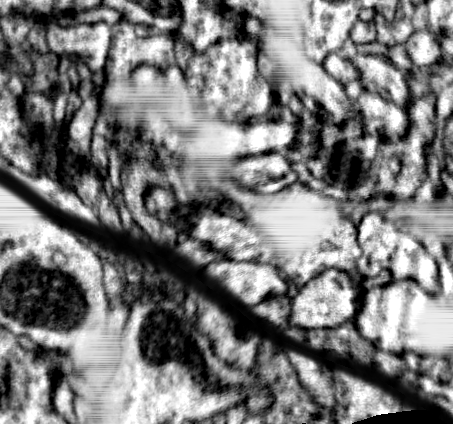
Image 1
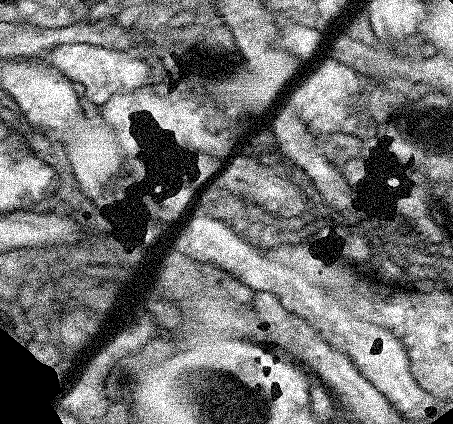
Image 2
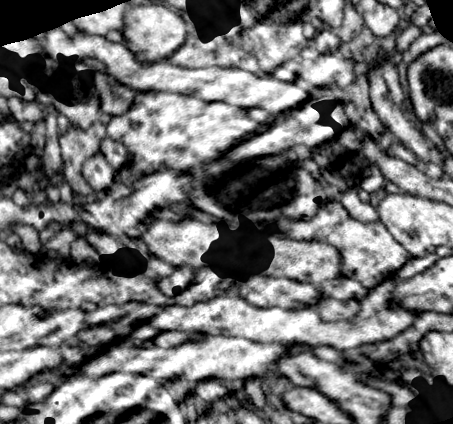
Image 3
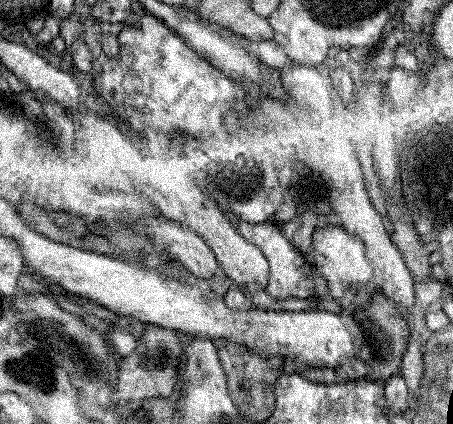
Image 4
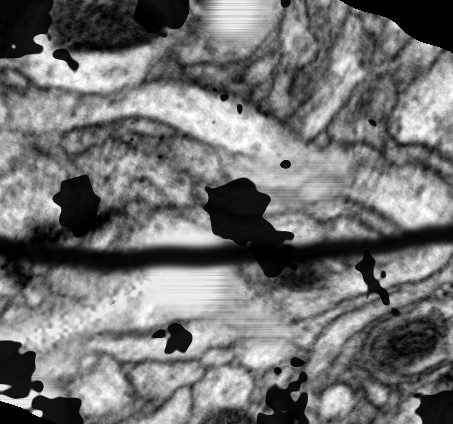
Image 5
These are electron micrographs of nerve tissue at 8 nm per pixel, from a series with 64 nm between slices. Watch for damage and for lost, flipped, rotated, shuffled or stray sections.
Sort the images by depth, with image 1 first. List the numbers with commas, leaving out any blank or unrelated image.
1, 2, 3, 5, 4

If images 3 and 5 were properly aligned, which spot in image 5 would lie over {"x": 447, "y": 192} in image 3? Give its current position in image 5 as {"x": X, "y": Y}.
{"x": 417, "y": 267}

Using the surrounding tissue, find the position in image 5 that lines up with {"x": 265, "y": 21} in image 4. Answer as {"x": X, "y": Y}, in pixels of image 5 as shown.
{"x": 191, "y": 384}

